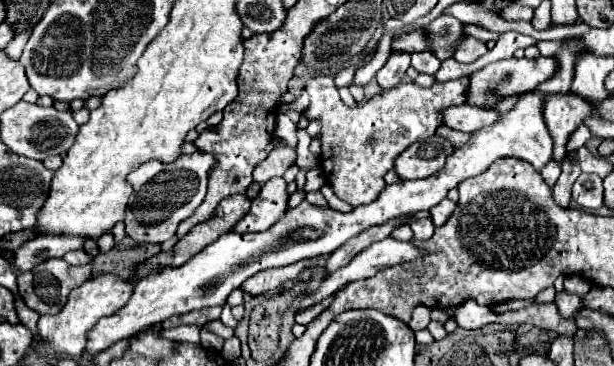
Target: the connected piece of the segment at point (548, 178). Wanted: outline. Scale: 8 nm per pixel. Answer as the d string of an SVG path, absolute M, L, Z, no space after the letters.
M549 162L543 170L541 170L541 176L543 176L543 180L545 180L545 184L547 186L555 186L555 182L557 182L557 178L559 178L559 174L561 174L561 166L557 164L557 162Z

